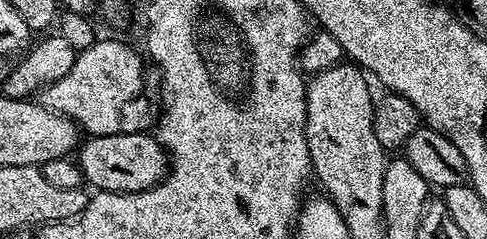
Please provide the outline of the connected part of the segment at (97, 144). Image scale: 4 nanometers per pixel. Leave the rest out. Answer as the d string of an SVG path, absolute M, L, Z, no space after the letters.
M153 133L117 134L116 136L90 136L79 145L76 151L76 165L82 171L83 179L94 185L93 189L107 194L135 194L141 190L152 188L166 177L168 159L157 137Z

